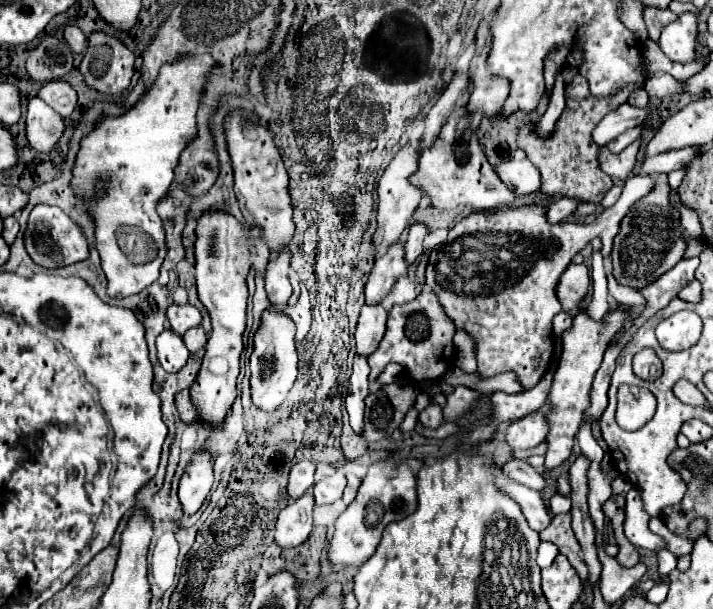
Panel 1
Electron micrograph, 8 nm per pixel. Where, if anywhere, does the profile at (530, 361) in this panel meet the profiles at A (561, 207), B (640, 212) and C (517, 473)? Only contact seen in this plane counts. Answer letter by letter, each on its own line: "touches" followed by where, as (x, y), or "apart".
A: touches (554, 222)
B: touches (625, 215)
C: apart

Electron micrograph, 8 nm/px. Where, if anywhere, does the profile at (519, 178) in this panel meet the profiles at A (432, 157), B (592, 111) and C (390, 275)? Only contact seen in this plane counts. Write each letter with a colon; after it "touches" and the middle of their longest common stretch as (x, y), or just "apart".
A: touches (505, 183)
B: touches (536, 169)
C: apart

